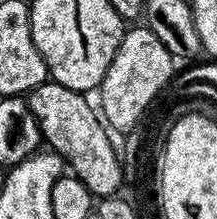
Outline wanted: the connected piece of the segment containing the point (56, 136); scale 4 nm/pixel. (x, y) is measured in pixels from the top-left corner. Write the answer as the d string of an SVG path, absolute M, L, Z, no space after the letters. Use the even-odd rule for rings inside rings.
M52 79L35 87L27 95L29 109L35 115L41 128L44 144L57 153L77 177L93 192L94 198L112 197L118 192L123 181L123 161L119 149L113 146L110 130L103 124L98 110L89 106L90 98L84 93L71 91ZM49 144L49 145L48 145Z

